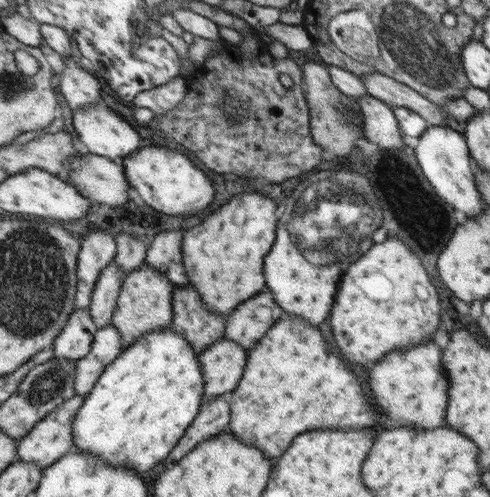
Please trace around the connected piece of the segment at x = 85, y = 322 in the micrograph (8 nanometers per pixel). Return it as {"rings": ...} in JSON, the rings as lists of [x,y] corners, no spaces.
{"rings":[[[77,309],[55,343],[56,358],[84,359],[93,350],[98,330],[91,309]]]}

